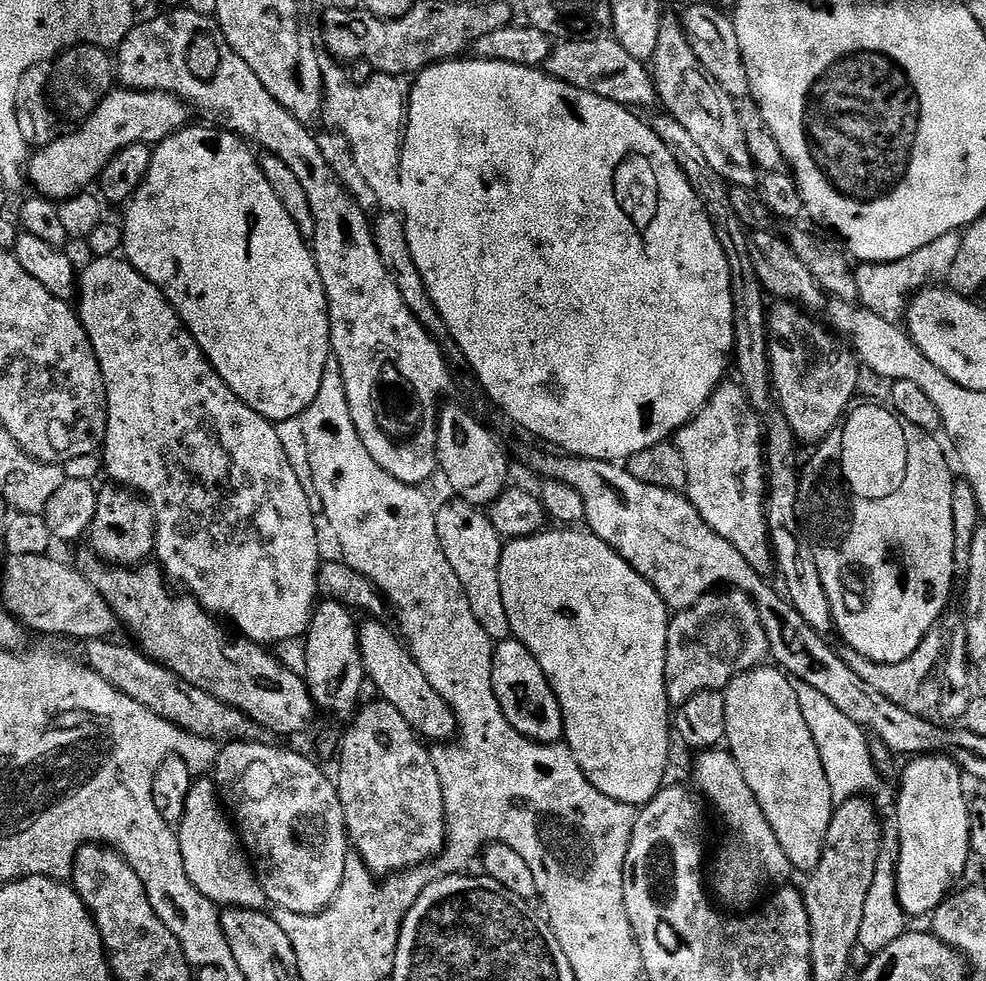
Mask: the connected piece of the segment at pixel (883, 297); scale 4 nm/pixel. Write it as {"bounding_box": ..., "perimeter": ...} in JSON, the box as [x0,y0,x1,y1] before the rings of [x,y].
{"bounding_box":[855,232,962,321],"perimeter":[[[951,232],[942,234],[942,238],[934,238],[934,242],[901,260],[889,264],[861,263],[855,269],[859,299],[887,320],[899,321],[913,294],[943,281],[950,274],[950,266],[954,266],[954,258],[958,258],[958,246],[962,246],[962,235]]]}

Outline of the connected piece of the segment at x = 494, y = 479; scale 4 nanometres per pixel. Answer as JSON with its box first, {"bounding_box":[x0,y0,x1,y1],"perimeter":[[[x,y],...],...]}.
{"bounding_box":[436,404,508,506],"perimeter":[[[456,404],[439,409],[436,418],[436,463],[448,484],[461,500],[477,506],[491,505],[504,493],[508,480],[508,460],[500,444],[467,412]]]}

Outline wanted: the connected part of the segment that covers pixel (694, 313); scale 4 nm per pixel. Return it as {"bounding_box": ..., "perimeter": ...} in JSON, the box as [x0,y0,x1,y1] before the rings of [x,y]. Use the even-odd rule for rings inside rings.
{"bounding_box":[402,58,736,462],"perimeter":[[[453,58],[453,59],[450,59],[450,60],[442,60],[442,61],[440,61],[440,63],[439,63],[439,64],[429,64],[429,65],[428,65],[428,67],[427,67],[427,68],[425,68],[425,69],[423,69],[423,71],[421,71],[421,72],[420,72],[420,73],[419,73],[419,75],[417,75],[417,76],[416,76],[416,77],[415,77],[415,80],[416,80],[416,79],[417,79],[417,80],[416,80],[416,84],[415,84],[415,80],[414,80],[414,83],[413,83],[413,84],[412,84],[412,85],[411,85],[411,88],[410,88],[410,91],[409,91],[409,93],[408,93],[408,95],[407,95],[407,97],[406,97],[406,127],[405,127],[405,129],[404,129],[404,131],[403,131],[403,133],[402,133],[402,138],[403,138],[403,140],[405,140],[405,141],[406,141],[406,142],[407,142],[407,144],[408,144],[408,148],[407,148],[407,149],[406,149],[406,150],[405,150],[405,151],[404,151],[404,189],[403,189],[403,190],[402,190],[402,215],[404,215],[404,225],[402,225],[402,231],[403,231],[403,232],[404,232],[404,233],[406,233],[406,235],[408,235],[408,240],[412,240],[412,253],[414,253],[414,254],[415,254],[415,255],[416,255],[416,264],[420,264],[420,268],[419,268],[419,270],[418,270],[418,274],[422,274],[422,282],[426,282],[426,290],[427,290],[427,291],[428,291],[428,293],[429,293],[429,294],[430,294],[430,298],[431,298],[431,299],[432,299],[432,301],[433,301],[433,302],[434,302],[434,306],[435,306],[435,307],[436,307],[436,309],[437,309],[437,310],[438,310],[438,314],[439,314],[439,315],[440,315],[440,317],[441,317],[441,318],[442,318],[442,322],[443,322],[443,323],[444,323],[444,326],[445,326],[445,329],[446,329],[446,332],[447,332],[447,335],[449,335],[449,334],[450,334],[450,335],[452,335],[452,340],[453,340],[453,342],[454,342],[454,343],[456,343],[456,344],[457,344],[457,346],[458,346],[458,347],[460,347],[460,352],[461,352],[461,354],[462,354],[462,355],[464,355],[464,356],[465,356],[465,358],[466,358],[466,359],[468,359],[468,364],[469,364],[469,366],[470,366],[470,367],[472,367],[472,372],[473,372],[473,374],[474,374],[474,375],[476,375],[476,380],[477,380],[477,382],[478,382],[478,383],[480,383],[480,384],[481,384],[481,386],[482,386],[482,387],[484,387],[484,392],[485,392],[485,394],[486,394],[486,395],[488,395],[488,396],[489,396],[489,398],[490,398],[490,399],[492,399],[492,400],[493,400],[493,402],[494,402],[494,403],[496,403],[496,404],[497,404],[497,406],[498,406],[498,407],[500,407],[500,408],[501,408],[501,410],[502,410],[502,411],[504,411],[504,412],[505,412],[505,414],[506,414],[506,415],[508,415],[508,416],[509,416],[509,418],[510,418],[510,419],[512,419],[512,420],[513,420],[513,422],[514,422],[514,423],[516,423],[516,424],[517,424],[517,426],[518,426],[518,427],[520,427],[520,428],[525,428],[525,430],[526,430],[526,431],[528,431],[528,432],[529,432],[529,434],[530,434],[530,435],[532,435],[532,436],[537,436],[537,438],[538,438],[538,439],[540,439],[540,440],[549,440],[549,442],[550,442],[550,443],[552,443],[552,444],[557,444],[557,446],[558,446],[558,447],[560,447],[560,448],[557,448],[557,449],[559,449],[559,451],[560,451],[560,452],[561,452],[561,453],[564,453],[564,454],[567,454],[567,455],[569,455],[569,456],[571,456],[571,457],[573,457],[573,458],[579,458],[579,459],[582,459],[582,460],[610,460],[610,461],[613,461],[613,462],[624,462],[624,461],[627,461],[627,459],[628,459],[628,457],[630,457],[630,456],[633,456],[633,455],[634,455],[634,454],[638,454],[638,453],[639,453],[639,452],[641,452],[641,451],[642,451],[642,450],[646,450],[646,449],[647,449],[647,448],[653,448],[653,446],[655,446],[655,445],[656,445],[656,444],[662,444],[662,443],[665,443],[665,441],[667,441],[667,440],[668,440],[668,439],[669,439],[669,437],[671,437],[671,436],[672,436],[672,435],[673,435],[673,434],[675,434],[675,433],[677,433],[677,432],[679,432],[679,431],[680,431],[680,429],[681,429],[681,428],[683,428],[683,427],[684,427],[684,425],[685,425],[685,424],[689,424],[689,422],[691,422],[691,420],[692,420],[692,418],[693,418],[693,417],[694,417],[694,416],[696,416],[696,415],[698,415],[698,413],[700,413],[700,412],[701,412],[701,410],[702,410],[702,409],[703,409],[703,408],[704,408],[704,405],[705,405],[705,404],[707,404],[707,402],[708,402],[708,400],[709,400],[709,399],[710,399],[710,397],[711,397],[711,396],[712,396],[712,394],[713,394],[713,392],[715,392],[715,391],[716,391],[716,389],[717,389],[717,388],[719,388],[719,387],[720,387],[720,385],[721,385],[721,384],[723,384],[723,383],[725,383],[725,380],[726,380],[726,377],[727,377],[727,376],[724,376],[724,375],[726,375],[726,374],[727,374],[727,372],[728,372],[728,364],[729,364],[729,368],[730,368],[730,365],[731,365],[731,364],[732,364],[732,363],[733,363],[733,360],[734,360],[734,349],[735,349],[735,346],[736,346],[736,319],[735,319],[735,318],[734,318],[734,302],[733,302],[733,301],[732,301],[732,275],[731,275],[731,274],[730,274],[730,266],[729,266],[729,265],[728,265],[728,263],[727,263],[727,262],[726,262],[726,254],[725,254],[725,253],[724,253],[724,251],[723,251],[723,250],[722,250],[722,246],[721,246],[721,245],[720,245],[720,243],[719,243],[719,242],[718,242],[718,238],[717,238],[717,237],[716,237],[716,235],[715,235],[715,234],[714,234],[714,226],[713,226],[713,225],[712,225],[712,223],[711,223],[711,222],[710,222],[710,218],[709,218],[709,217],[708,217],[708,215],[707,215],[707,214],[706,214],[706,210],[705,210],[705,209],[704,209],[704,207],[703,207],[703,206],[702,206],[702,202],[701,202],[701,201],[700,201],[700,195],[699,195],[699,194],[697,194],[697,193],[696,193],[696,192],[695,192],[695,191],[694,191],[694,189],[692,189],[692,187],[691,187],[691,186],[690,186],[690,182],[689,182],[689,181],[688,181],[688,179],[687,179],[687,178],[686,178],[686,174],[685,174],[685,173],[684,173],[684,172],[683,172],[683,170],[682,170],[682,169],[681,169],[681,168],[680,168],[680,167],[679,167],[679,166],[678,166],[678,162],[677,162],[677,161],[676,161],[676,159],[674,159],[674,157],[672,157],[672,155],[671,155],[671,154],[670,154],[670,150],[669,150],[669,149],[668,149],[668,147],[666,147],[666,146],[665,146],[665,145],[664,145],[664,144],[663,144],[663,142],[661,142],[661,140],[660,140],[660,139],[659,139],[659,138],[658,138],[658,134],[657,134],[657,133],[656,133],[656,132],[653,132],[653,131],[652,131],[652,129],[651,129],[651,127],[649,127],[649,125],[648,125],[648,124],[647,124],[647,123],[645,123],[645,121],[644,121],[644,124],[643,124],[643,122],[642,122],[642,121],[640,121],[640,120],[639,120],[639,118],[638,118],[638,117],[636,117],[636,116],[639,116],[639,115],[637,115],[637,113],[636,113],[636,112],[635,112],[635,111],[633,111],[633,109],[632,109],[632,108],[631,108],[631,107],[628,107],[628,106],[625,106],[625,105],[622,105],[622,104],[615,104],[615,103],[614,103],[614,102],[613,102],[613,100],[607,100],[607,99],[606,99],[606,98],[602,98],[602,97],[601,97],[601,96],[599,96],[599,95],[598,95],[598,94],[594,94],[594,93],[593,93],[593,92],[583,92],[583,91],[582,91],[582,90],[578,90],[578,89],[577,89],[577,88],[575,88],[575,87],[574,87],[574,86],[570,86],[570,85],[569,85],[569,84],[567,84],[567,83],[566,83],[566,82],[562,82],[562,81],[561,81],[561,80],[555,80],[555,79],[554,79],[554,78],[553,78],[553,77],[552,77],[552,76],[550,76],[550,75],[548,75],[548,73],[547,73],[547,72],[545,72],[545,71],[543,71],[543,70],[541,70],[541,69],[540,69],[540,68],[530,68],[530,67],[528,67],[528,65],[526,65],[526,64],[509,64],[509,63],[508,63],[508,61],[507,61],[507,60],[485,60],[485,59],[483,59],[483,58],[476,58],[476,59],[477,59],[477,60],[464,60],[464,59],[468,59],[468,58]]]}

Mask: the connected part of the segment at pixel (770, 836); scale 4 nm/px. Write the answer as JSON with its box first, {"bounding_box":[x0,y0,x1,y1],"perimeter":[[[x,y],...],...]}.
{"bounding_box":[692,750,790,909],"perimeter":[[[704,750],[697,756],[700,757],[697,758],[696,769],[692,772],[696,779],[695,791],[716,807],[717,814],[728,827],[724,849],[716,856],[716,869],[713,872],[711,869],[710,872],[711,891],[714,896],[716,891],[715,899],[725,909],[751,909],[755,905],[752,903],[769,891],[768,883],[771,880],[780,880],[790,872],[788,859],[770,822],[766,822],[762,814],[762,806],[758,806],[750,786],[746,786],[746,778],[742,778],[742,770],[738,770],[738,762],[734,762],[732,753],[727,750]]]}

